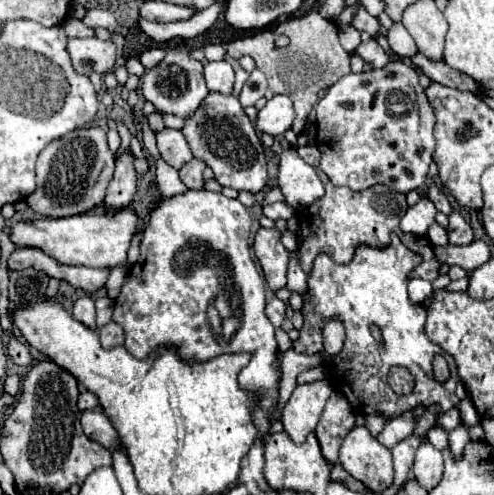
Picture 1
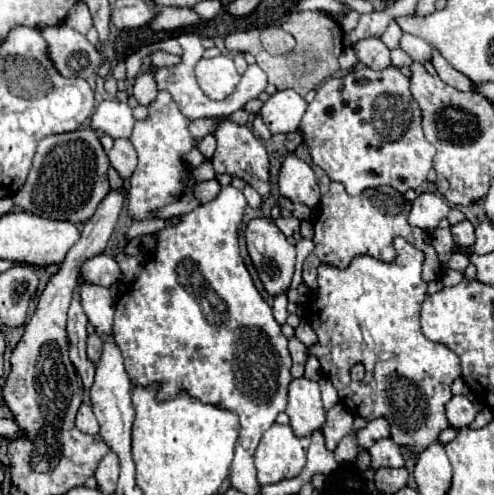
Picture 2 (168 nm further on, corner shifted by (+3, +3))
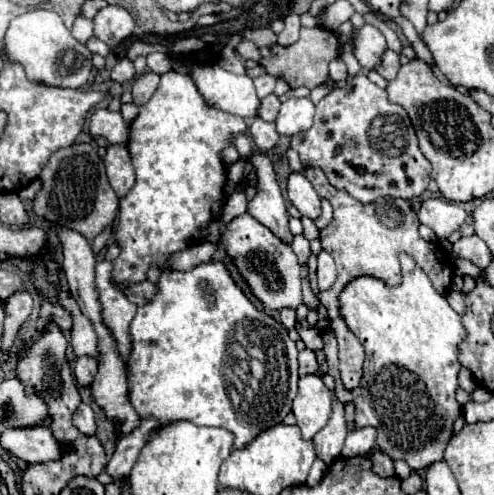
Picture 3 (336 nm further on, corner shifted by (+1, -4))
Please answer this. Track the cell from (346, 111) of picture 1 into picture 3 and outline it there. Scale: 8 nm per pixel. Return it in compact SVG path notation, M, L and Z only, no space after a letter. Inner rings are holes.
M364 74L350 76L342 88L326 94L316 106L312 128L292 136L290 148L300 154L304 166L322 168L334 188L346 190L362 204L370 204L380 196L410 200L420 196L430 182L432 166L418 148L418 138L406 110L398 104L392 104L386 96L386 90L372 84Z

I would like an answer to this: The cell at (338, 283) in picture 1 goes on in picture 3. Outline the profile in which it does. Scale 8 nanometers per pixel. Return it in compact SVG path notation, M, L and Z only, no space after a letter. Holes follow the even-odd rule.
M400 256L402 262L402 284L388 288L382 280L372 276L360 276L352 280L340 294L340 312L348 328L362 340L366 350L362 386L352 390L356 404L354 428L372 426L378 432L378 446L392 460L406 460L410 468L428 468L432 462L442 460L444 448L452 436L452 426L460 416L462 408L456 402L458 390L458 344L466 338L460 314L456 314L446 298L442 298L426 272L408 256Z

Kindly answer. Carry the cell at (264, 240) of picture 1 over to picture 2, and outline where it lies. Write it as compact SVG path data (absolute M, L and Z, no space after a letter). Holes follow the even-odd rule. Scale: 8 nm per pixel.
M252 219L246 227L246 245L248 245L248 253L252 257L252 263L264 283L264 289L272 297L282 291L288 291L292 275L294 275L296 251L294 251L294 245L286 241L284 233L276 225L272 225L268 219Z

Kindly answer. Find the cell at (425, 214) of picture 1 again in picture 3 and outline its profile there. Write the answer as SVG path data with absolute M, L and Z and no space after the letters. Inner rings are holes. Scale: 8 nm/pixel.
M430 198L422 202L418 218L420 218L420 224L426 224L428 228L434 230L438 242L444 242L454 230L462 226L468 214L456 202L450 202L444 198Z

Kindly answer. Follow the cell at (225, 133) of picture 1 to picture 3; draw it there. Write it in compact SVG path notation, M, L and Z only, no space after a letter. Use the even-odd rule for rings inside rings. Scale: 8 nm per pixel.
M252 154L250 160L258 170L258 194L248 202L246 210L252 218L270 228L280 240L290 244L294 236L288 226L288 212L272 164L262 154Z

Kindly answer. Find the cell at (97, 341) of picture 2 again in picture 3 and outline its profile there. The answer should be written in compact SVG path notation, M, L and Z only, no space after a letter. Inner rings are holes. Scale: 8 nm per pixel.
M80 356L76 360L76 368L74 368L74 376L76 376L76 382L84 388L90 388L94 376L98 372L98 362L90 356Z

